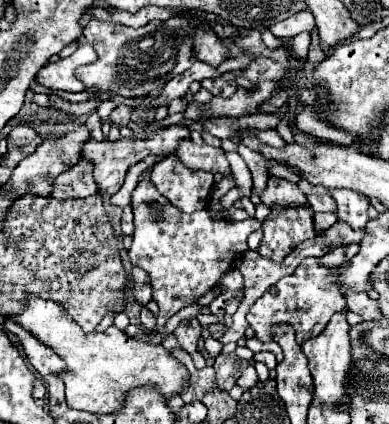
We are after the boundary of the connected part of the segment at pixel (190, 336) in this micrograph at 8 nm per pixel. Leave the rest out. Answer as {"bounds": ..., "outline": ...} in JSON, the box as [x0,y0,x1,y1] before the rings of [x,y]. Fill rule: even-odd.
{"bounds":[175,318,205,368],"outline":[[[185,318],[177,328],[175,328],[175,338],[179,340],[179,344],[181,344],[181,348],[183,350],[187,350],[193,358],[195,358],[195,364],[199,364],[199,368],[203,368],[205,366],[205,358],[203,356],[199,356],[199,352],[197,352],[197,340],[199,340],[199,336],[201,336],[201,324],[197,322],[197,318]]]}

